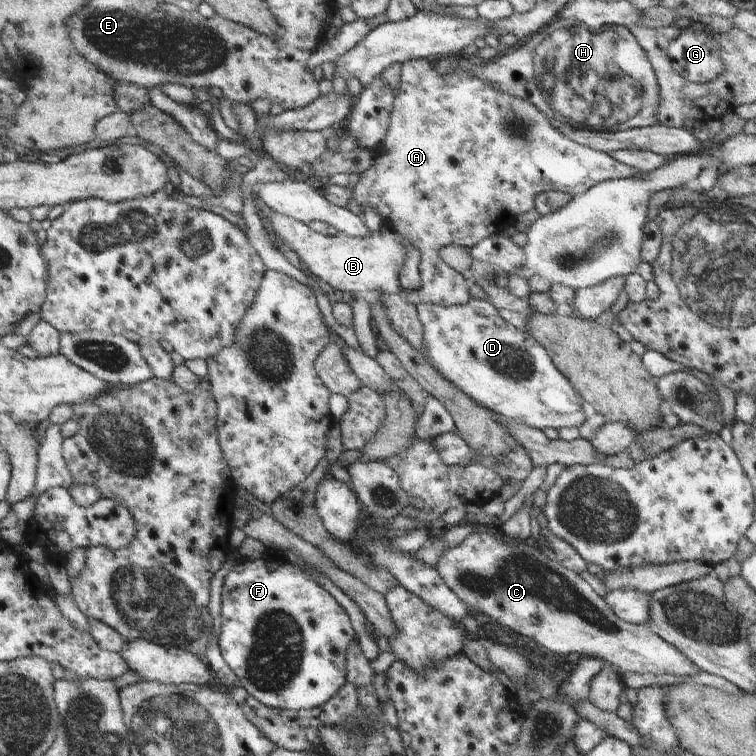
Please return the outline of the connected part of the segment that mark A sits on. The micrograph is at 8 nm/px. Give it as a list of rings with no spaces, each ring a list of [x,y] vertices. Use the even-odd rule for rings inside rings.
[[[462,55],[461,60],[459,60],[459,70],[455,70],[455,72],[451,72],[451,74],[439,74],[439,70],[435,68],[434,60],[430,59],[415,59],[402,64],[400,88],[396,96],[389,132],[387,132],[387,136],[385,136],[382,142],[378,143],[374,148],[374,165],[359,176],[358,182],[352,190],[354,199],[361,208],[371,206],[373,210],[379,211],[381,218],[385,220],[391,230],[399,230],[399,234],[407,234],[407,238],[411,238],[411,242],[413,242],[421,252],[425,252],[424,265],[427,272],[437,272],[435,262],[439,264],[439,272],[443,272],[443,274],[434,276],[433,279],[428,282],[427,286],[423,286],[423,288],[419,286],[419,288],[415,290],[403,288],[401,294],[414,305],[421,302],[431,302],[441,306],[469,304],[469,284],[463,281],[463,276],[460,273],[451,270],[450,267],[445,264],[443,258],[441,258],[441,254],[439,254],[442,248],[449,245],[473,248],[491,235],[502,234],[507,227],[513,224],[516,220],[515,218],[517,218],[519,214],[523,214],[534,207],[535,197],[541,194],[541,192],[559,191],[573,197],[574,195],[585,192],[588,188],[591,188],[591,186],[601,181],[607,181],[609,179],[627,179],[628,177],[634,177],[635,174],[639,172],[639,170],[635,170],[635,168],[617,162],[614,158],[611,158],[608,153],[591,150],[590,148],[571,142],[571,139],[565,138],[563,134],[559,134],[559,130],[553,128],[553,126],[547,122],[547,117],[543,116],[535,106],[531,106],[531,103],[523,102],[523,99],[515,98],[515,96],[509,96],[509,94],[505,94],[502,90],[497,90],[497,88],[491,86],[491,84],[483,82],[483,79],[473,78],[473,76],[471,76],[471,70],[473,70],[473,63],[476,61],[476,57],[466,57]]]

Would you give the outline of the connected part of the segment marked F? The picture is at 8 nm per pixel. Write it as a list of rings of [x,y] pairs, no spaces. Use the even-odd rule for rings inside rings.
[[[267,552],[259,560],[243,559],[226,574],[222,585],[223,632],[218,646],[222,658],[259,702],[274,709],[314,709],[335,696],[347,683],[345,656],[355,632],[345,608],[284,556]]]

